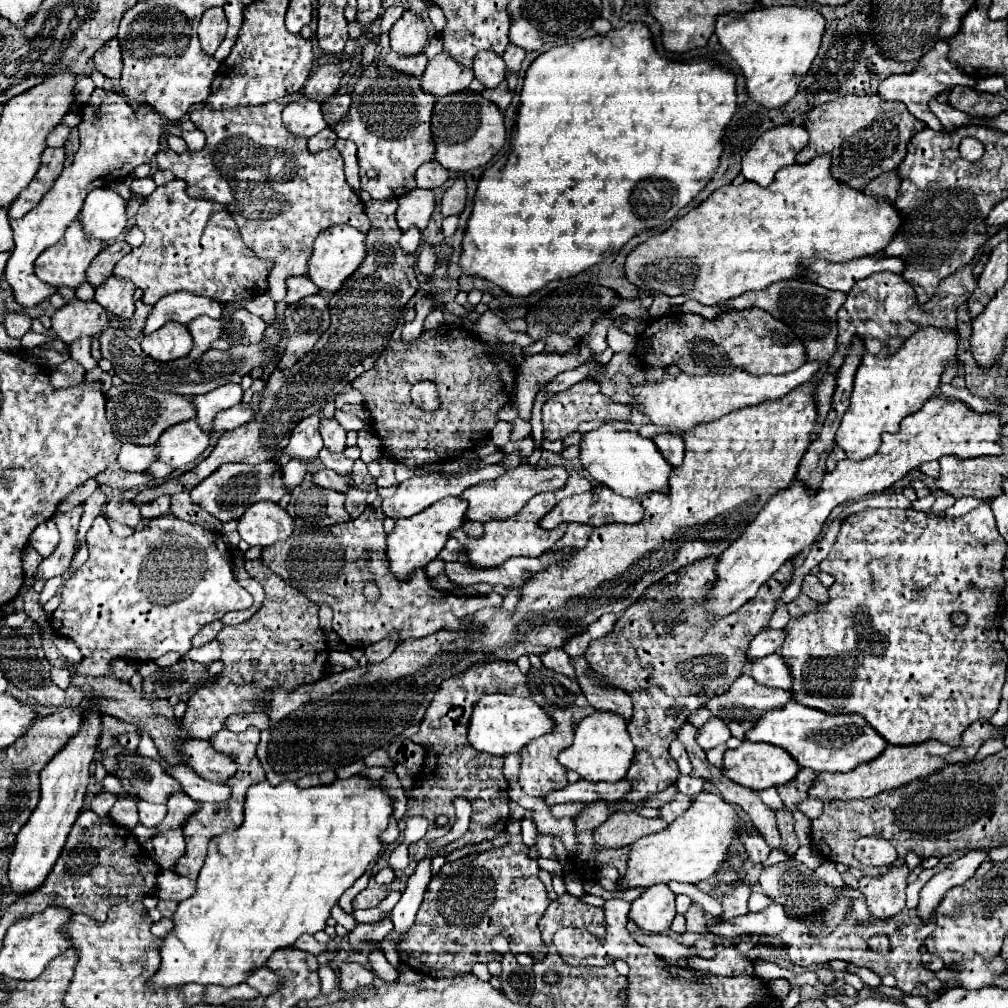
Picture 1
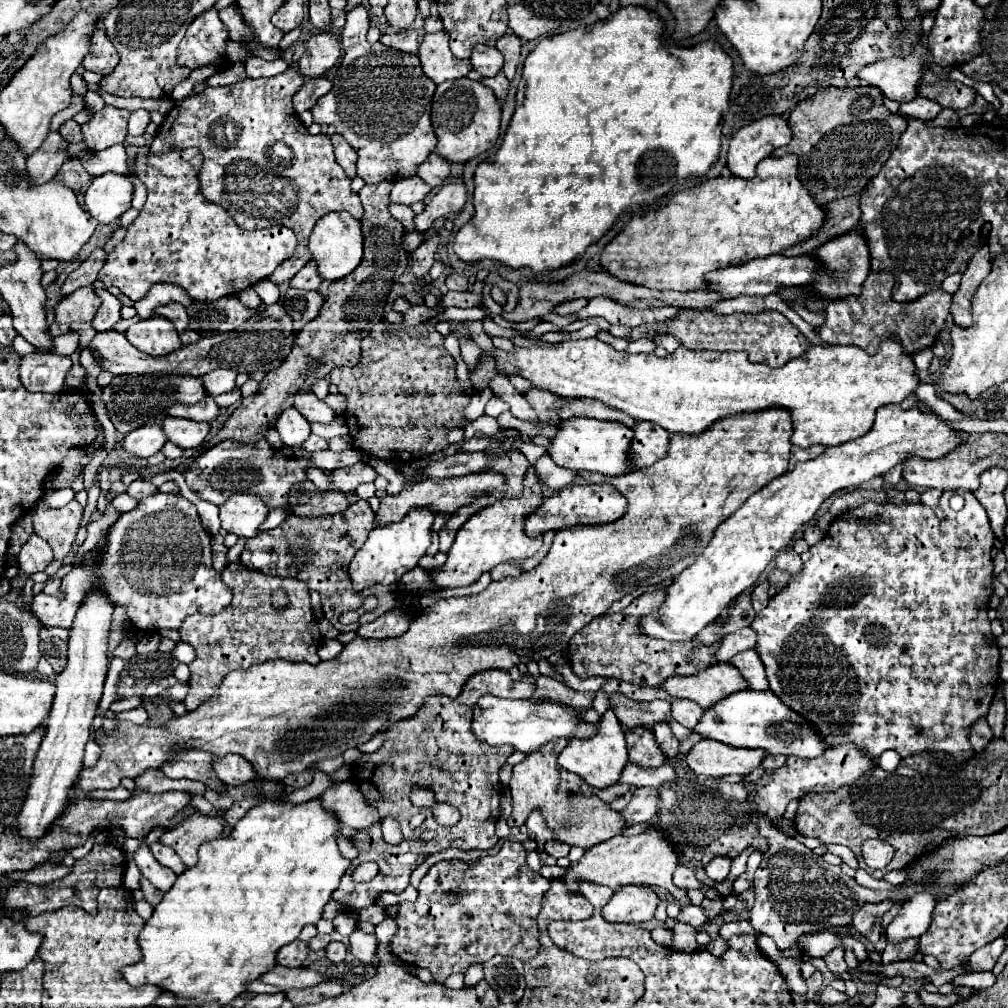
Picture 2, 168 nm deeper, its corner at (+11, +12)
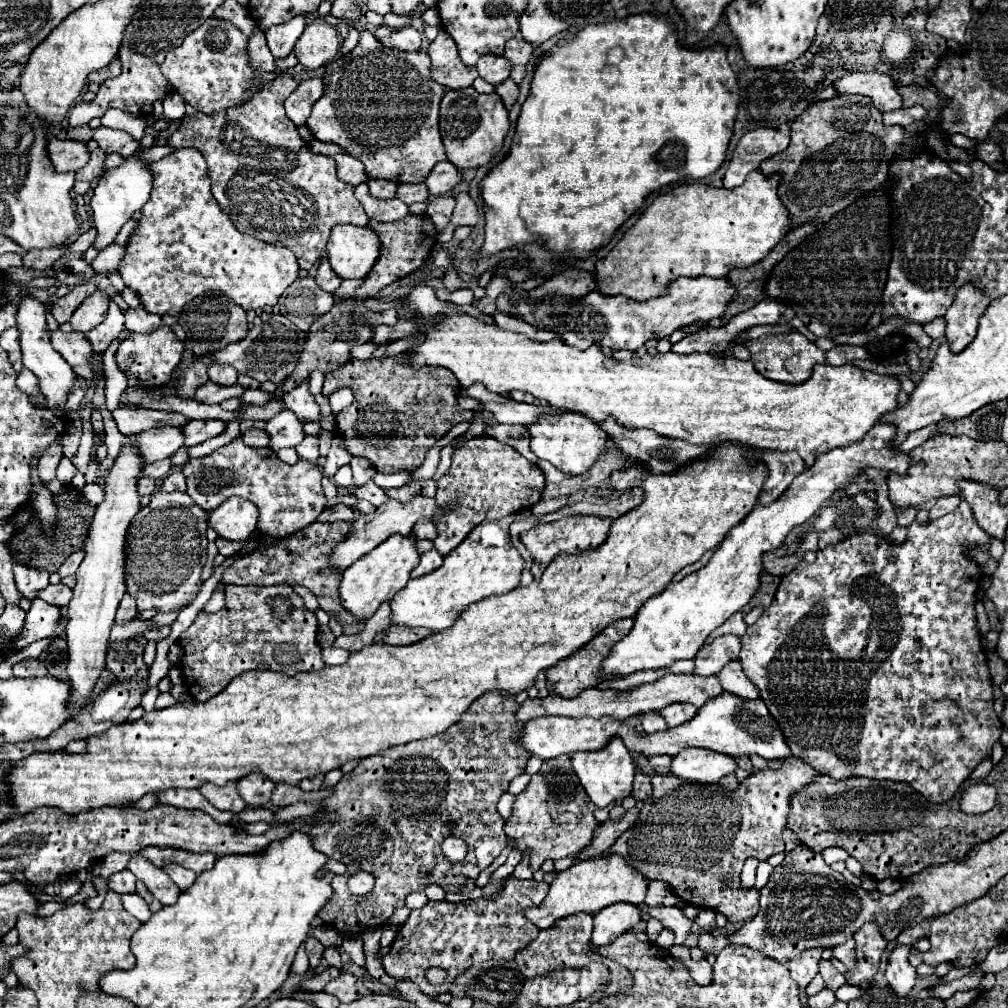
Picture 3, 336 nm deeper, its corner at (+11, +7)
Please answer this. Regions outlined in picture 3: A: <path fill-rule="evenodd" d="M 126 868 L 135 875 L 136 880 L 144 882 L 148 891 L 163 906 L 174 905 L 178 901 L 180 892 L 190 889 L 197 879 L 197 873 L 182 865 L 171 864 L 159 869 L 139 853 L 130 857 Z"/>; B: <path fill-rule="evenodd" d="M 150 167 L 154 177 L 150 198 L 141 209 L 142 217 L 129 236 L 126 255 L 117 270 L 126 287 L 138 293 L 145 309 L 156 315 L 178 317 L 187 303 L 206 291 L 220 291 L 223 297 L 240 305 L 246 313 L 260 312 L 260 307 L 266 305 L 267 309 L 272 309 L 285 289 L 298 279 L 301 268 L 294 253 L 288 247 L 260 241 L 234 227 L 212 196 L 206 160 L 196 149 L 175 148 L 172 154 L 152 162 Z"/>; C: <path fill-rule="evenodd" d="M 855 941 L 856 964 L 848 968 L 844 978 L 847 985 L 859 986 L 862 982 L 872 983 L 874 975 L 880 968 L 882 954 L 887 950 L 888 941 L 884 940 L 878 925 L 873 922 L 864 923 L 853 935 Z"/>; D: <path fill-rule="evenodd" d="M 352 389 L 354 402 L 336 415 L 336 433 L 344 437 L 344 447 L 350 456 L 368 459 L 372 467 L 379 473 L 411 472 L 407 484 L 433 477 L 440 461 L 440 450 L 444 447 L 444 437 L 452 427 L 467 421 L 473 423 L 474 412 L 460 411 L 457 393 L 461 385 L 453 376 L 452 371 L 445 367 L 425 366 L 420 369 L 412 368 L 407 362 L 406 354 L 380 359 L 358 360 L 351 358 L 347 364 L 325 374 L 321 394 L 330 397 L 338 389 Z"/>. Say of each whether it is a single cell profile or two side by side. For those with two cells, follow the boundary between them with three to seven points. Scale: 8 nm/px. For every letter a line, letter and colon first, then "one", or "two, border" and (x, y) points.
A: two, border (163, 869), (171, 880), (180, 891)
B: one
C: one
D: two, border (439, 439), (426, 451), (422, 462), (411, 472)

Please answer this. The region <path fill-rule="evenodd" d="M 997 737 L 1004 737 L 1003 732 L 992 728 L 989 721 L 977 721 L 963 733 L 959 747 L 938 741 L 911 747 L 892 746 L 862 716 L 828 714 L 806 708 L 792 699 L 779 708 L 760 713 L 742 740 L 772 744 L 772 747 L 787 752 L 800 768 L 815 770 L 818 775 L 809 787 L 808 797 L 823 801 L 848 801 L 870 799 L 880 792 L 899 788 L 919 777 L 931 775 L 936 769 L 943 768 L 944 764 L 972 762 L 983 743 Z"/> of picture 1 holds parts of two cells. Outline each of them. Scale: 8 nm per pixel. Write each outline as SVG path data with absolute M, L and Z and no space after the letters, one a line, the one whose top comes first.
M793 699L779 708L760 713L751 729L744 733L742 740L779 747L787 752L800 768L810 768L817 773L850 772L859 764L874 760L883 752L885 746L888 746L862 716L828 714L806 708Z
M977 721L967 728L963 733L962 743L959 747L948 746L938 741L916 744L911 747L885 746L883 752L870 762L859 764L850 772L845 773L818 773L811 787L808 797L818 798L823 801L848 801L870 799L878 796L880 792L899 788L903 784L909 784L919 777L926 777L936 772L936 769L943 768L944 764L969 763L983 746L983 743L990 738L1004 737L1002 731L992 728L989 721Z

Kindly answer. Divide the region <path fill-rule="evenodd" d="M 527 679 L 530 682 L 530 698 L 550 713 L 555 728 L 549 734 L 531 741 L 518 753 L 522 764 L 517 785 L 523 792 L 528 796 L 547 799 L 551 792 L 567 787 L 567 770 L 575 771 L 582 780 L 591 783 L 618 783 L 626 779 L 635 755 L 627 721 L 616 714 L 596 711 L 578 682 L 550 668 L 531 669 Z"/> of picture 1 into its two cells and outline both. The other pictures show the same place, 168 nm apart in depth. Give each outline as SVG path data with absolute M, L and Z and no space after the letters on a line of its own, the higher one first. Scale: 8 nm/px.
M543 667L538 671L531 669L527 679L530 682L530 698L550 713L551 719L555 721L555 728L549 734L531 741L526 748L522 748L522 752L518 753L522 764L517 785L521 786L528 796L547 799L547 795L551 792L567 787L567 769L559 764L559 754L573 745L577 724L587 716L594 715L596 709L588 702L578 682L566 678L565 675L557 674L550 668Z
M596 711L577 724L573 745L561 751L559 764L573 770L582 780L591 783L618 783L626 779L627 771L635 755L635 746L622 716Z

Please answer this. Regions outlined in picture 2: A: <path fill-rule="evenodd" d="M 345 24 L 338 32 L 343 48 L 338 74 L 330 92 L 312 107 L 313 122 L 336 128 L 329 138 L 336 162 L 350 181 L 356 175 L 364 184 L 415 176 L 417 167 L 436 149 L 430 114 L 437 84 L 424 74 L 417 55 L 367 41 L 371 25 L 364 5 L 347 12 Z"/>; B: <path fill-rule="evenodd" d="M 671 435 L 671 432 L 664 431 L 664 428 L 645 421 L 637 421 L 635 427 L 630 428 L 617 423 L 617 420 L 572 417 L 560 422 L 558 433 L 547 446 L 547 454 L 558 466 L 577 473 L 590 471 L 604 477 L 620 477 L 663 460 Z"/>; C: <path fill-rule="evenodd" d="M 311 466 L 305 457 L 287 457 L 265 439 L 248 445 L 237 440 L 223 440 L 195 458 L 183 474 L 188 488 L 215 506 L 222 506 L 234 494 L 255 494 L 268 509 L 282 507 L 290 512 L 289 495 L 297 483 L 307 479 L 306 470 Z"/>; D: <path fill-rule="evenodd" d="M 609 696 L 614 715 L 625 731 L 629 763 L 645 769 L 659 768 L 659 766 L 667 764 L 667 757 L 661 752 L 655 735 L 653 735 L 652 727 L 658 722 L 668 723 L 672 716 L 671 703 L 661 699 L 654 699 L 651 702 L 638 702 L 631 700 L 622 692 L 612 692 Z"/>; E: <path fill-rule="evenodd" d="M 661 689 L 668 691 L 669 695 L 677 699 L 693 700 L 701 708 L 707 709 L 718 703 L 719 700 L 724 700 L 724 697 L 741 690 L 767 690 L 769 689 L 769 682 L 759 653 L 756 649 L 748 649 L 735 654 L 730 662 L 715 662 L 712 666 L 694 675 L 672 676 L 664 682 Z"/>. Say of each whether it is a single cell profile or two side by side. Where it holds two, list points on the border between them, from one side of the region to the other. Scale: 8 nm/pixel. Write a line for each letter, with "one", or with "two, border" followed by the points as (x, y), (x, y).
A: two, border (336, 133), (355, 152), (357, 156), (357, 174)
B: two, border (633, 428), (631, 445), (629, 447), (633, 470)
C: one
D: two, border (651, 727), (636, 724), (632, 727), (624, 728)
E: two, border (729, 662), (739, 671), (749, 688)

